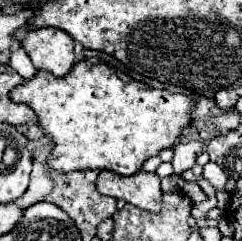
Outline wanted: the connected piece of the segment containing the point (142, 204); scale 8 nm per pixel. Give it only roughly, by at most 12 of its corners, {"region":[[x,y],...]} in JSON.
{"region":[[100,171],[102,195],[150,213],[162,207],[160,179],[140,171],[122,177]]}

